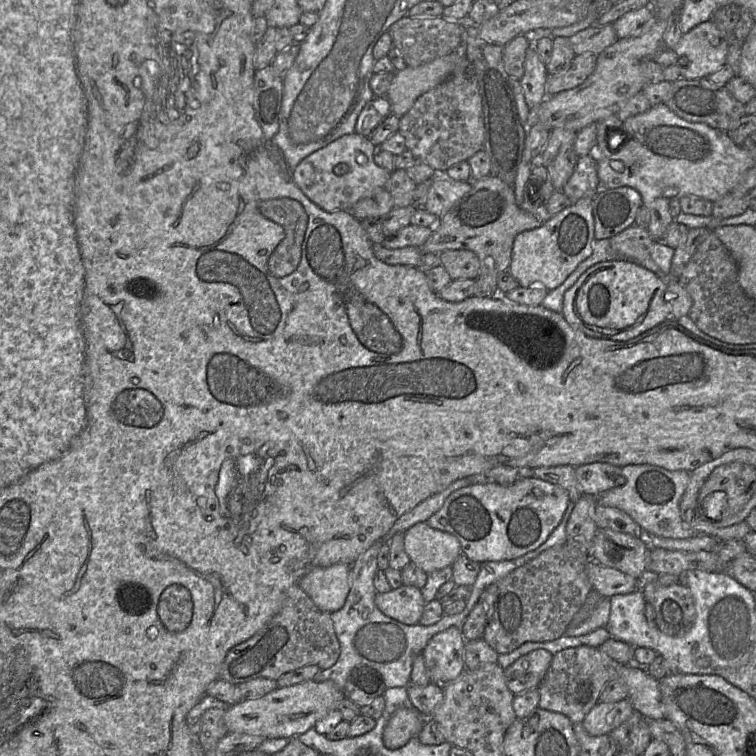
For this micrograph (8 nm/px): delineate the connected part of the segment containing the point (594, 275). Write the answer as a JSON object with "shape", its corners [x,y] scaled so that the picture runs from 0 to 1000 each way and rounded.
{"shape":[[[813,343],[776,356],[745,396],[749,425],[787,447],[831,451],[888,421],[880,397],[881,369],[833,344]]]}

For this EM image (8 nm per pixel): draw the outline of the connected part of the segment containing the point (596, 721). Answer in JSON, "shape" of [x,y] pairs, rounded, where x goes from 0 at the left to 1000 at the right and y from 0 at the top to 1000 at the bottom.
{"shape":[[[831,923],[812,930],[792,927],[775,946],[770,958],[783,974],[806,972],[828,956],[839,942]]]}

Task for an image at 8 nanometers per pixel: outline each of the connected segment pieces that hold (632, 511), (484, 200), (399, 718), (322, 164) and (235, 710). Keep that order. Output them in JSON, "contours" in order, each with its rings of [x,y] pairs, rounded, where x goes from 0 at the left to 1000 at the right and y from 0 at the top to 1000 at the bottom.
{"contours":[[[[860,614],[828,615],[821,618],[821,628],[816,632],[815,642],[794,652],[790,659],[795,667],[817,672],[829,679],[852,705],[888,713],[937,708],[951,716],[984,714],[985,709],[995,702],[987,690],[959,698],[933,700],[931,706],[926,706],[902,688],[899,663],[911,636],[913,626],[906,622],[888,623]]],[[[646,231],[624,239],[624,250],[590,284],[582,288],[573,302],[571,312],[556,327],[558,335],[582,336],[590,331],[623,331],[635,347],[634,362],[630,369],[632,393],[655,393],[660,389],[657,369],[661,361],[673,357],[677,344],[679,323],[683,312],[693,306],[704,304],[718,296],[705,284],[690,278],[681,262],[679,247],[660,235]]],[[[526,937],[517,947],[507,967],[507,981],[511,989],[524,992],[553,975],[563,950],[546,937]]],[[[471,175],[447,183],[402,209],[386,225],[389,242],[414,269],[433,280],[462,279],[478,263],[509,249],[517,229],[495,213],[500,194]]],[[[402,901],[381,909],[365,910],[341,925],[320,926],[302,934],[296,955],[303,970],[321,970],[354,976],[392,976],[406,966],[415,963],[418,955],[433,943],[447,938],[456,923],[455,913],[440,901]]]]}

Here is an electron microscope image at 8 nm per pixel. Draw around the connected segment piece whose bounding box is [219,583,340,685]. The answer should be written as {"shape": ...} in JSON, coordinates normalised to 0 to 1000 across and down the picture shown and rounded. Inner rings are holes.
{"shape":[[[393,771],[381,779],[372,807],[344,835],[302,861],[294,877],[290,897],[310,906],[340,897],[366,899],[374,892],[405,880],[418,880],[426,886],[434,885],[446,876],[448,866],[450,852],[438,811],[421,804]]]}

